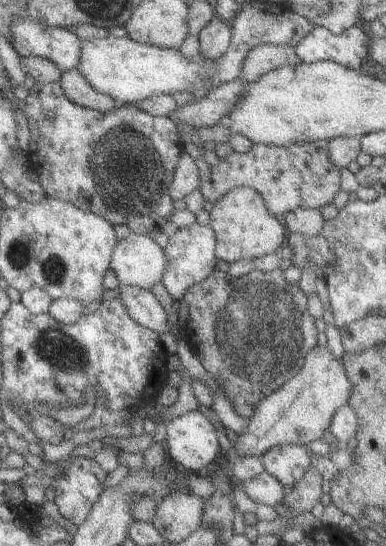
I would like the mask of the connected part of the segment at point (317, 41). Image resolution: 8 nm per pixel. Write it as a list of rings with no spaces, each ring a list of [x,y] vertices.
[[[316,25],[293,49],[302,63],[332,61],[344,68],[356,70],[368,56],[368,43],[368,37],[358,26],[352,25],[338,34],[332,34]]]

